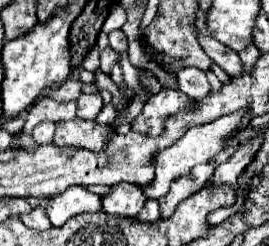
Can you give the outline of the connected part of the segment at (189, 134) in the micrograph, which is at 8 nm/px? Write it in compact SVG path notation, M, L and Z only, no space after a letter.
M232 112L232 114L226 114L210 124L204 124L204 126L194 126L190 130L186 130L186 134L182 138L178 138L172 146L168 146L166 150L158 152L156 158L154 158L154 166L156 166L156 178L152 184L144 186L144 194L148 198L160 198L160 196L166 196L166 192L170 190L170 184L172 180L180 178L180 176L186 176L190 172L190 168L194 168L196 164L204 164L204 162L210 162L210 158L214 154L218 154L230 140L230 136L234 136L236 132L236 126L240 124L240 118L244 116L244 112Z

